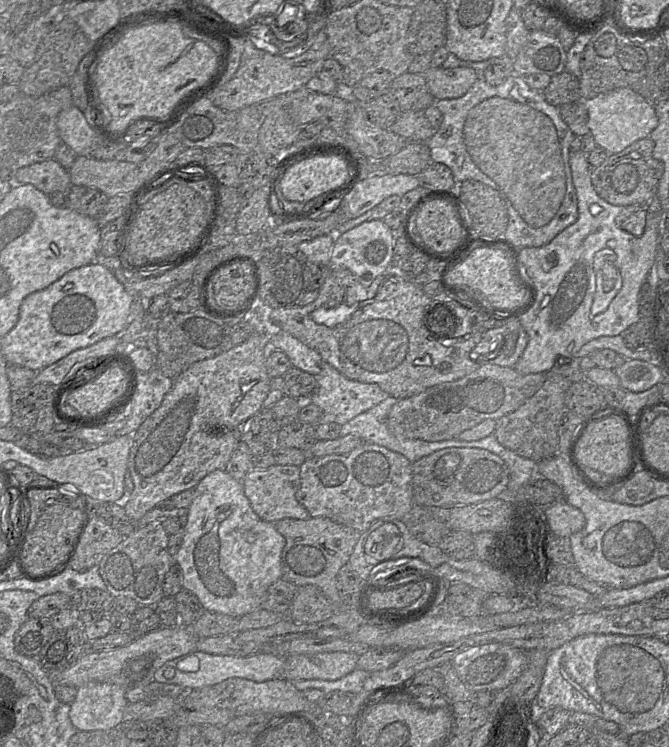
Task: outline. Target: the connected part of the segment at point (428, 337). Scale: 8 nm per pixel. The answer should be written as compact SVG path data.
M330 268L319 289L318 297L306 306L266 310L271 329L282 329L317 351L324 362L335 367L345 377L364 383L377 384L389 396L403 399L422 393L435 385L460 379L479 367L472 350L484 331L462 338L439 338L428 330L428 312L440 301L434 301L407 277L379 275L372 281L362 280L346 268Z

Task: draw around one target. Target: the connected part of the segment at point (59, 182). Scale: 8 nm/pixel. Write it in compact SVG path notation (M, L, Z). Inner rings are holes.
M48 159L18 169L16 184L31 184L46 195L67 192L72 186L68 170L55 159Z

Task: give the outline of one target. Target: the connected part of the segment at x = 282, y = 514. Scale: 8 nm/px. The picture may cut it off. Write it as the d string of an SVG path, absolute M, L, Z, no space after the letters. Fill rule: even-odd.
M273 465L267 469L250 470L241 481L253 511L264 521L276 523L282 519L307 520L310 514L297 500L300 470L293 465Z

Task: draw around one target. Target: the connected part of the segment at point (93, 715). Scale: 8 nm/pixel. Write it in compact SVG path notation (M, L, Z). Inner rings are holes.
M89 682L77 688L69 717L78 731L109 730L123 722L128 688L117 684Z

